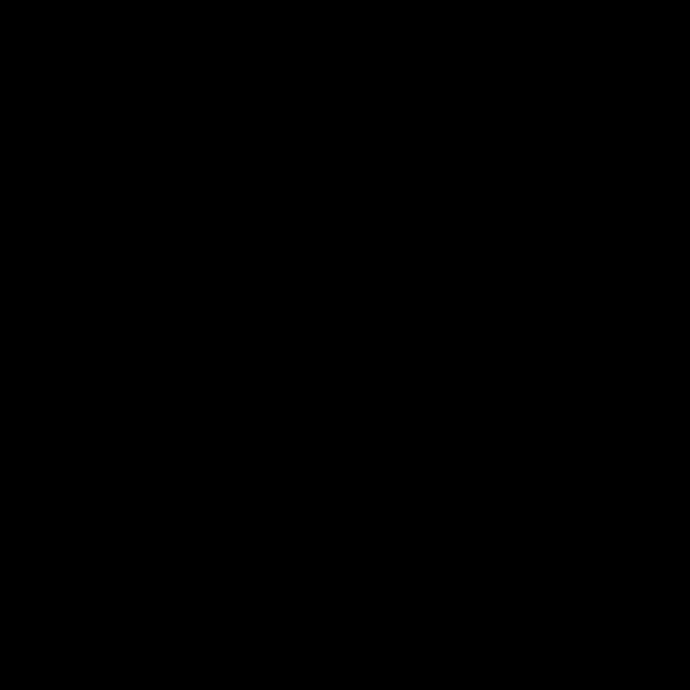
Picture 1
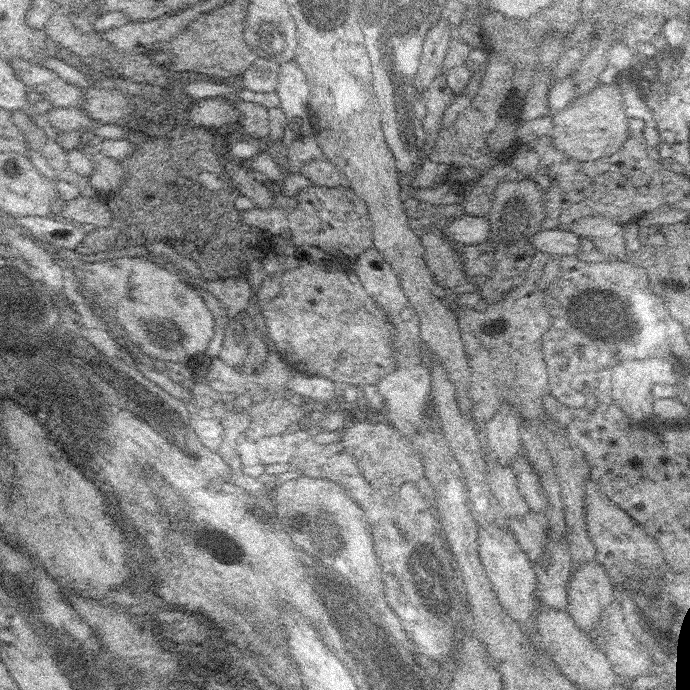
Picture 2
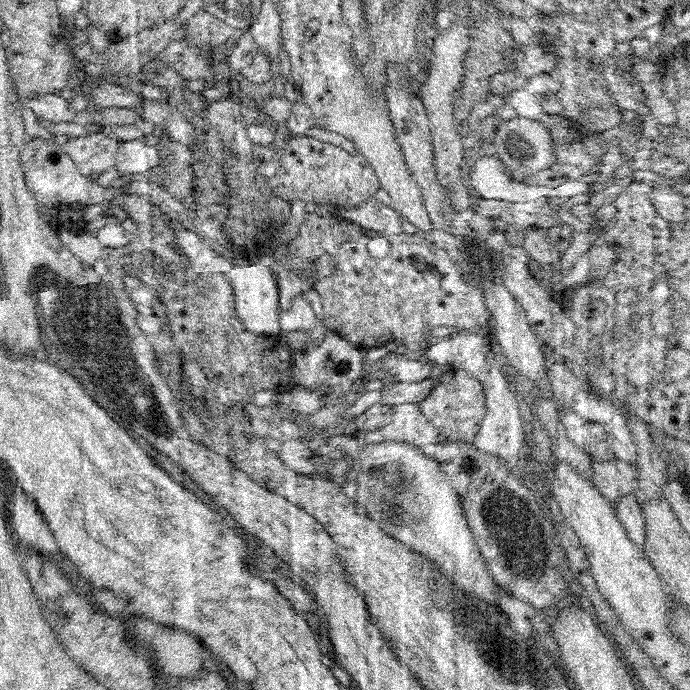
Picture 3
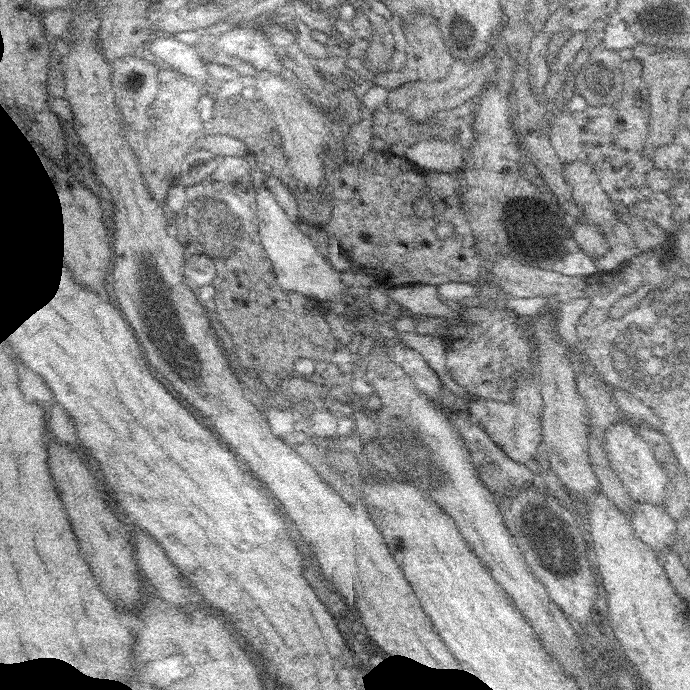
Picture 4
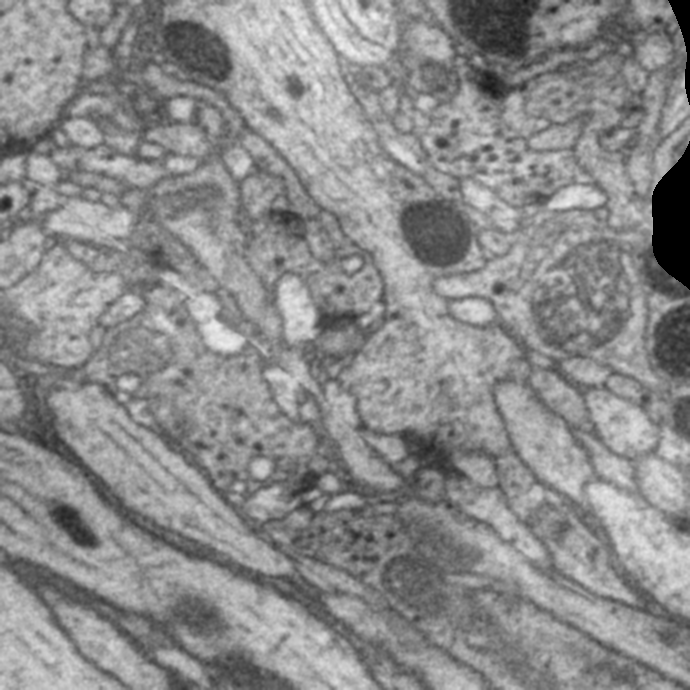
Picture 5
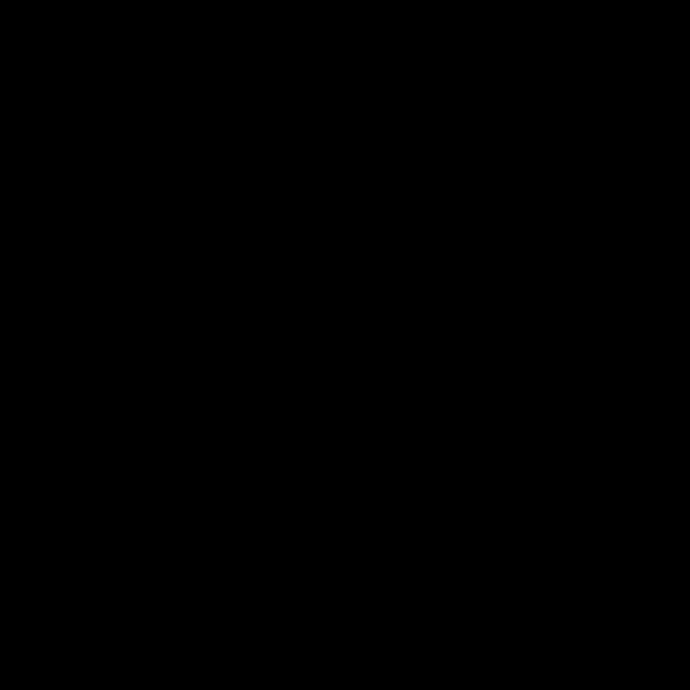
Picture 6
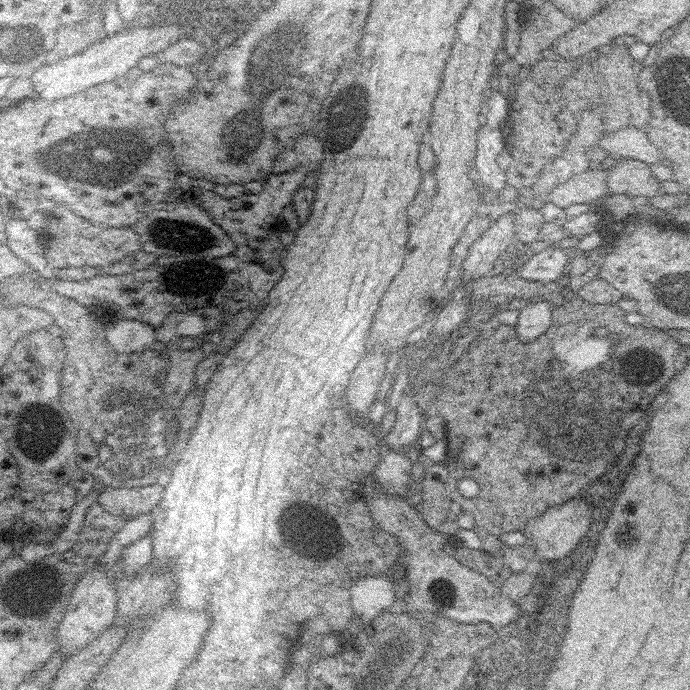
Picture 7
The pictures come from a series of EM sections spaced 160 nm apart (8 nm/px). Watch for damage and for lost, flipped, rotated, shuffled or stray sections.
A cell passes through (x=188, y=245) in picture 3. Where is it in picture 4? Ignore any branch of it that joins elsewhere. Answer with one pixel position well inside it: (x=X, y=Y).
(x=298, y=266)

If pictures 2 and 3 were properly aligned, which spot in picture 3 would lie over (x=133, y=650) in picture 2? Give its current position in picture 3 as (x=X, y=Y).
(x=221, y=605)

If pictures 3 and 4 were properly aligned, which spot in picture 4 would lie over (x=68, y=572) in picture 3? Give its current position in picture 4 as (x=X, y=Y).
(x=99, y=484)

